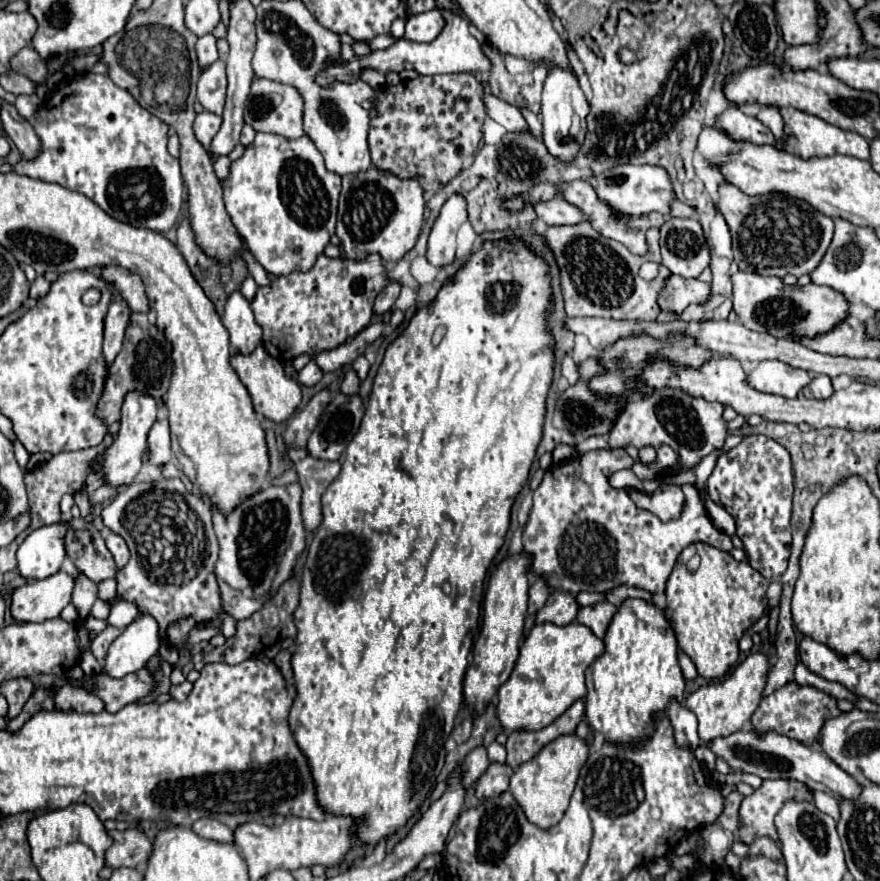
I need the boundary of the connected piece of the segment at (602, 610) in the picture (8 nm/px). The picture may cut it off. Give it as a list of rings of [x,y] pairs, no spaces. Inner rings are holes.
[[[602,601],[602,603],[590,605],[590,607],[582,607],[578,611],[576,621],[580,621],[586,627],[590,627],[594,631],[594,635],[602,639],[606,635],[606,629],[608,629],[608,625],[610,625],[610,621],[612,621],[616,611],[618,611],[618,607],[614,607],[608,601]]]

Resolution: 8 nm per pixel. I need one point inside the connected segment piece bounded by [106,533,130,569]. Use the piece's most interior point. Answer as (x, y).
(116, 544)

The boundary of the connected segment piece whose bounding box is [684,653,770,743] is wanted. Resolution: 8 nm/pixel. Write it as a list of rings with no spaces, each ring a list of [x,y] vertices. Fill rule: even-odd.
[[[754,653],[746,657],[746,661],[742,661],[724,679],[704,685],[686,697],[684,705],[698,717],[698,737],[702,743],[714,741],[716,737],[728,737],[730,733],[736,733],[738,729],[744,729],[748,725],[752,713],[758,709],[758,703],[762,699],[768,669],[770,669],[770,663],[766,655]]]

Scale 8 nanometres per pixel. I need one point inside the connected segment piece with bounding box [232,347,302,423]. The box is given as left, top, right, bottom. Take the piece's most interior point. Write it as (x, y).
(274, 394)

